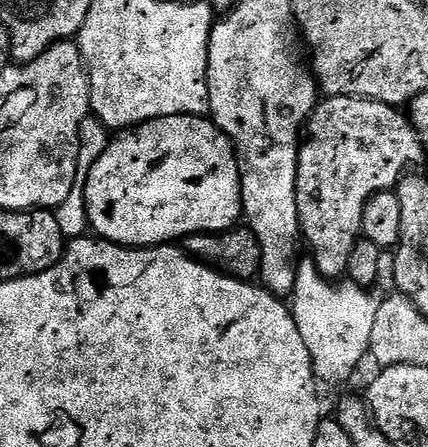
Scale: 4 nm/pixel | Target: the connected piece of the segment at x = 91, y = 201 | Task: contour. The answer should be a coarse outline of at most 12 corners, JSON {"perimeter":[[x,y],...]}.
{"perimeter":[[204,116],[121,131],[86,178],[99,239],[159,248],[241,223]]}

